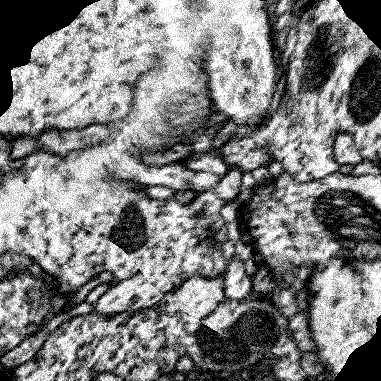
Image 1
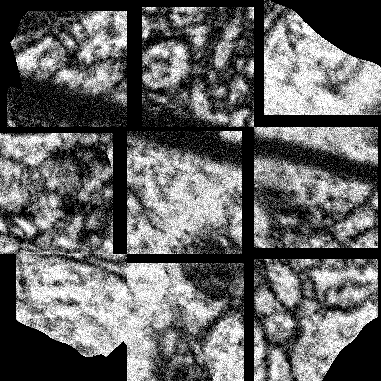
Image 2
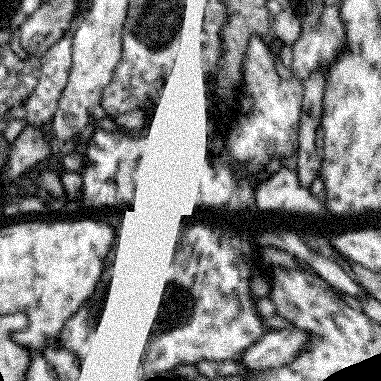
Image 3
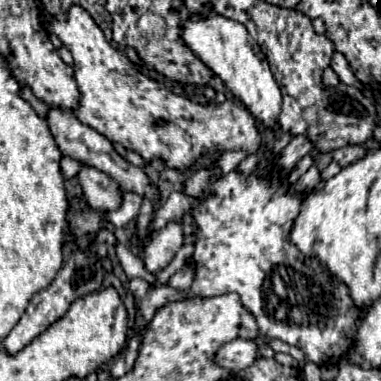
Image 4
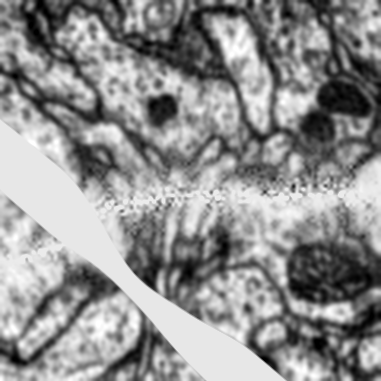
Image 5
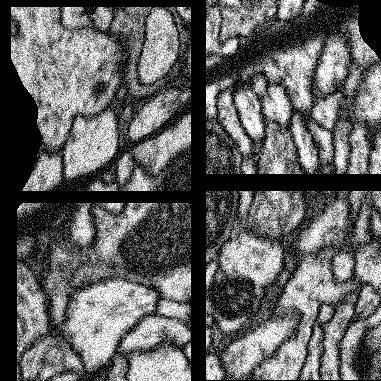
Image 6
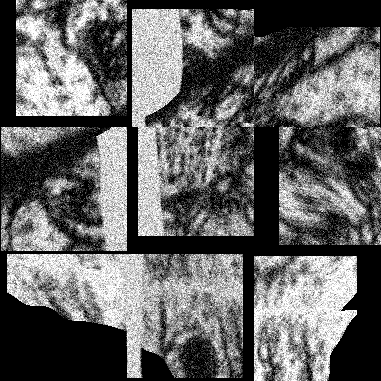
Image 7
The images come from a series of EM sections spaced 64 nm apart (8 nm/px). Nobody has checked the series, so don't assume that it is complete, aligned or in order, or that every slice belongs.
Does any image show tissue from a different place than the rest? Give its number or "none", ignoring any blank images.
6

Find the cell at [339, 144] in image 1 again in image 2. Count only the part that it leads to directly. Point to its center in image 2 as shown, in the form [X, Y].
[362, 218]

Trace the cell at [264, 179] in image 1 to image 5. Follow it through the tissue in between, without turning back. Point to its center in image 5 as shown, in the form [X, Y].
[213, 245]

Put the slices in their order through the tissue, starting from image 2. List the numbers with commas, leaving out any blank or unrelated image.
2, 3, 7, 4, 5, 1

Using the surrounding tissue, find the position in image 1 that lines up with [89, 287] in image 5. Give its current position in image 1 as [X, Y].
[193, 76]

